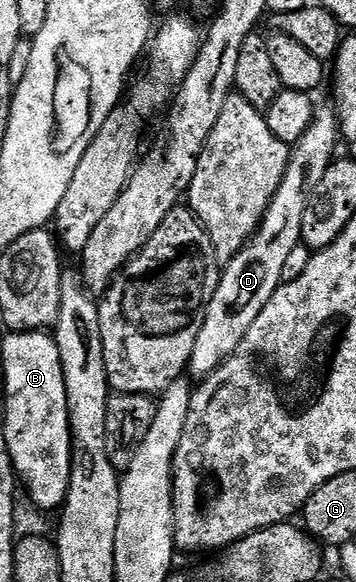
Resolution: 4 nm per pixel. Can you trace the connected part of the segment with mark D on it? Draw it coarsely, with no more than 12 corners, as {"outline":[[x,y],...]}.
{"outline":[[317,107],[260,229],[223,265],[191,375],[230,358],[302,244],[302,214],[337,155]]}

